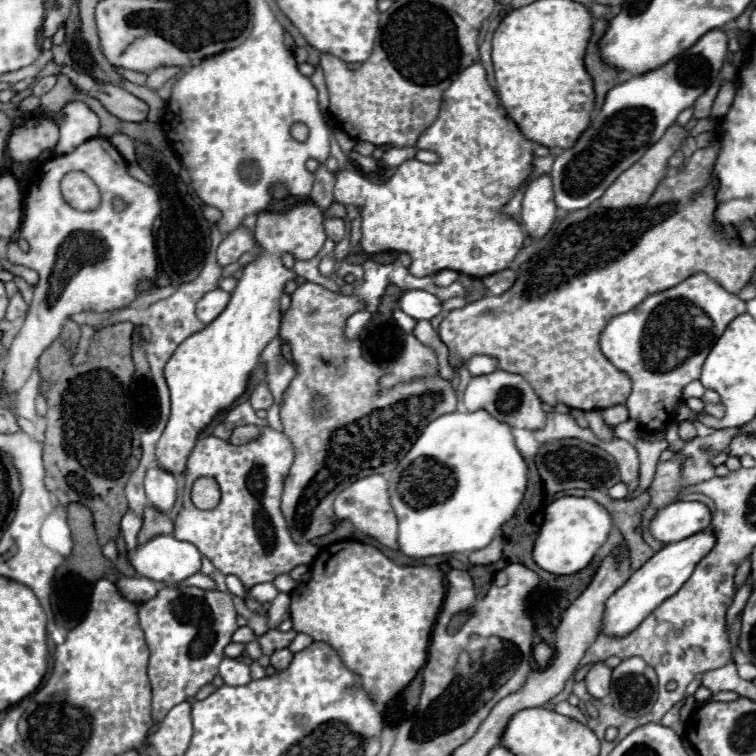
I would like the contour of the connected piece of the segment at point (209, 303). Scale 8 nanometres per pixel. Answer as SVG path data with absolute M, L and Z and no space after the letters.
M219 288L207 292L207 294L199 300L199 304L197 304L197 316L199 316L199 320L201 320L203 324L213 322L213 320L225 310L229 298L231 298L231 294L225 292L225 290L219 290Z

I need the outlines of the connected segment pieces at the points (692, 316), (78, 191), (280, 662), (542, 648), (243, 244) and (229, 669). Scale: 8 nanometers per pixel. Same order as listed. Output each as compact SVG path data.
M697 272L665 292L649 296L637 308L621 316L615 316L601 334L601 350L619 370L627 372L633 382L633 390L625 402L629 410L629 418L637 420L639 426L645 430L665 428L667 420L669 422L673 420L673 412L681 400L679 398L681 388L689 384L691 380L699 378L701 366L707 354L711 352L713 344L723 334L723 330L729 326L729 322L743 312L747 312L747 308L745 308L745 302L737 294L727 292L705 272Z
M67 174L67 184L61 184L63 198L77 210L95 210L101 202L99 188L87 174Z
M283 648L283 650L277 650L271 654L271 666L275 670L285 670L291 660L293 660L293 652L289 648Z
M535 644L535 648L533 648L533 656L535 656L535 660L537 660L537 664L543 668L545 664L549 664L549 660L551 660L551 656L553 656L553 650L547 646L547 644Z
M239 226L237 230L225 234L217 250L217 260L221 266L227 266L227 264L237 262L243 252L251 252L251 250L253 250L253 238L243 226Z
M223 658L221 666L219 666L219 674L223 678L225 684L249 684L251 682L251 674L249 674L249 666L241 660L235 658Z

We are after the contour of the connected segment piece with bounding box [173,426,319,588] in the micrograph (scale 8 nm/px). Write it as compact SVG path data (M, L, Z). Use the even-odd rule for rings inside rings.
M269 426L261 430L257 440L243 446L218 444L213 435L199 438L187 462L183 510L175 520L173 536L195 544L217 570L235 574L245 588L271 582L275 576L287 574L299 564L313 564L319 548L315 544L295 544L279 508L283 480L289 474L293 456L289 438ZM201 476L215 478L221 488L221 502L213 510L199 510L191 502L191 486Z

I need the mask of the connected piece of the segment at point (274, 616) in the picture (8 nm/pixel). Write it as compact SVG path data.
M279 592L279 596L271 602L271 608L267 614L271 628L277 628L283 620L289 618L289 602L291 602L291 596L287 592Z

